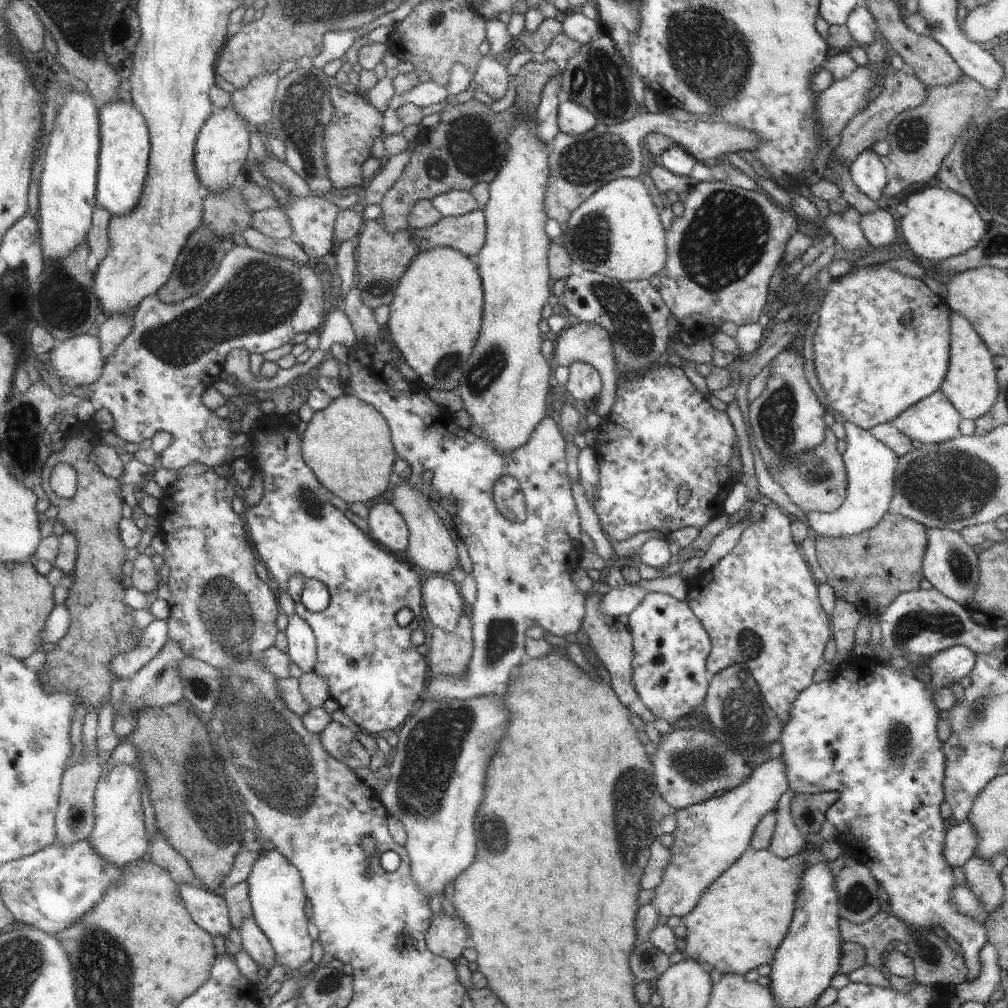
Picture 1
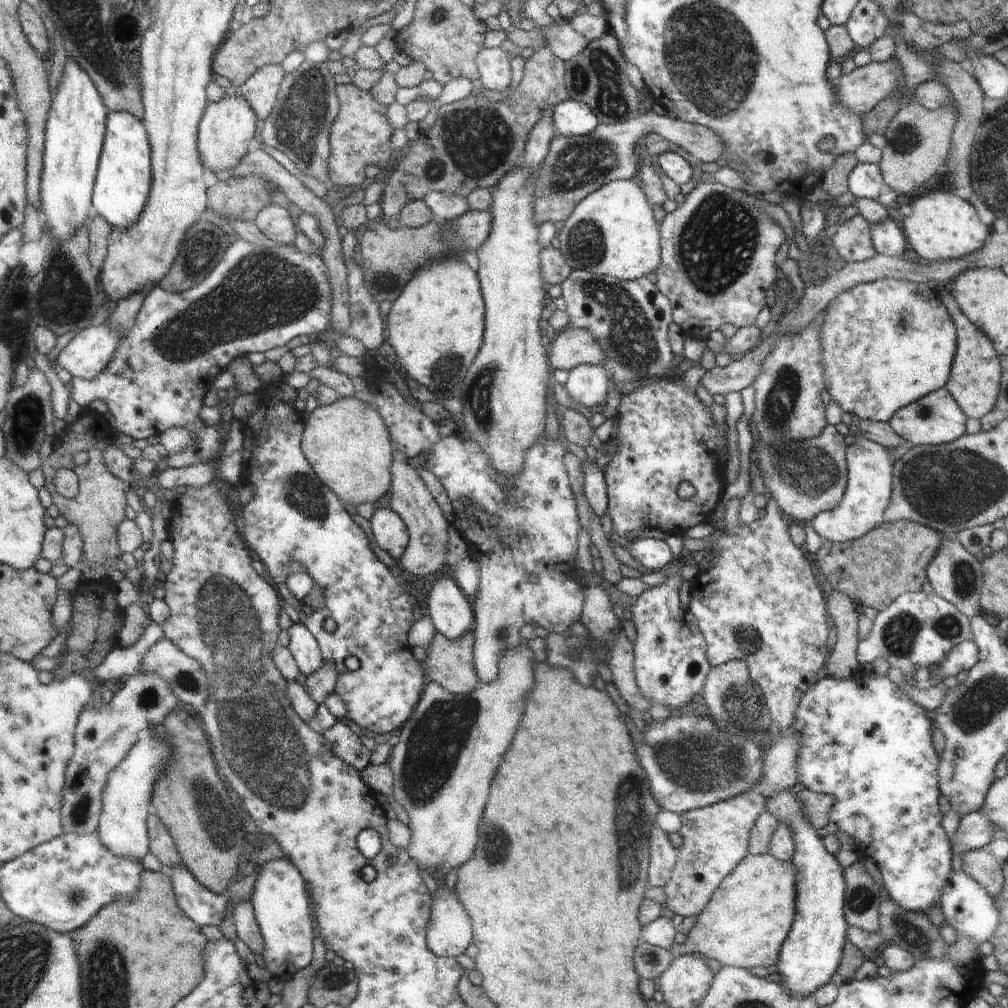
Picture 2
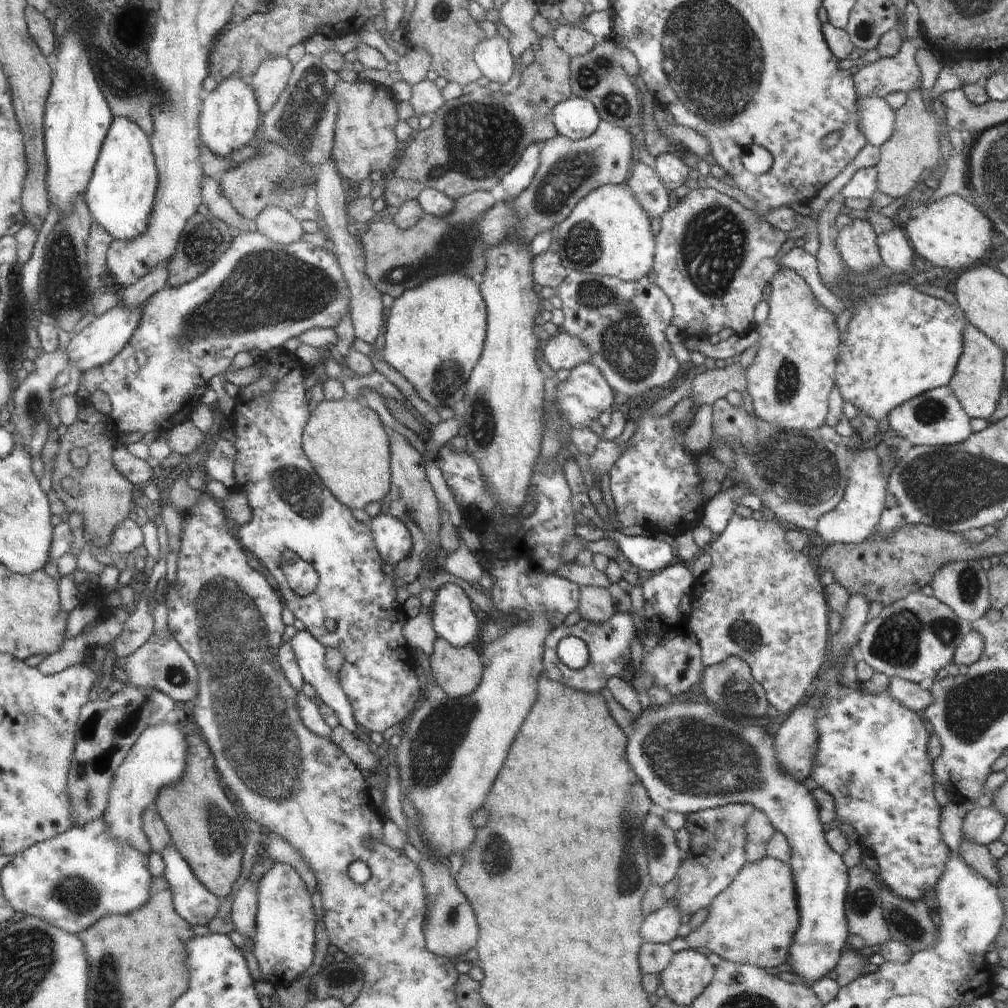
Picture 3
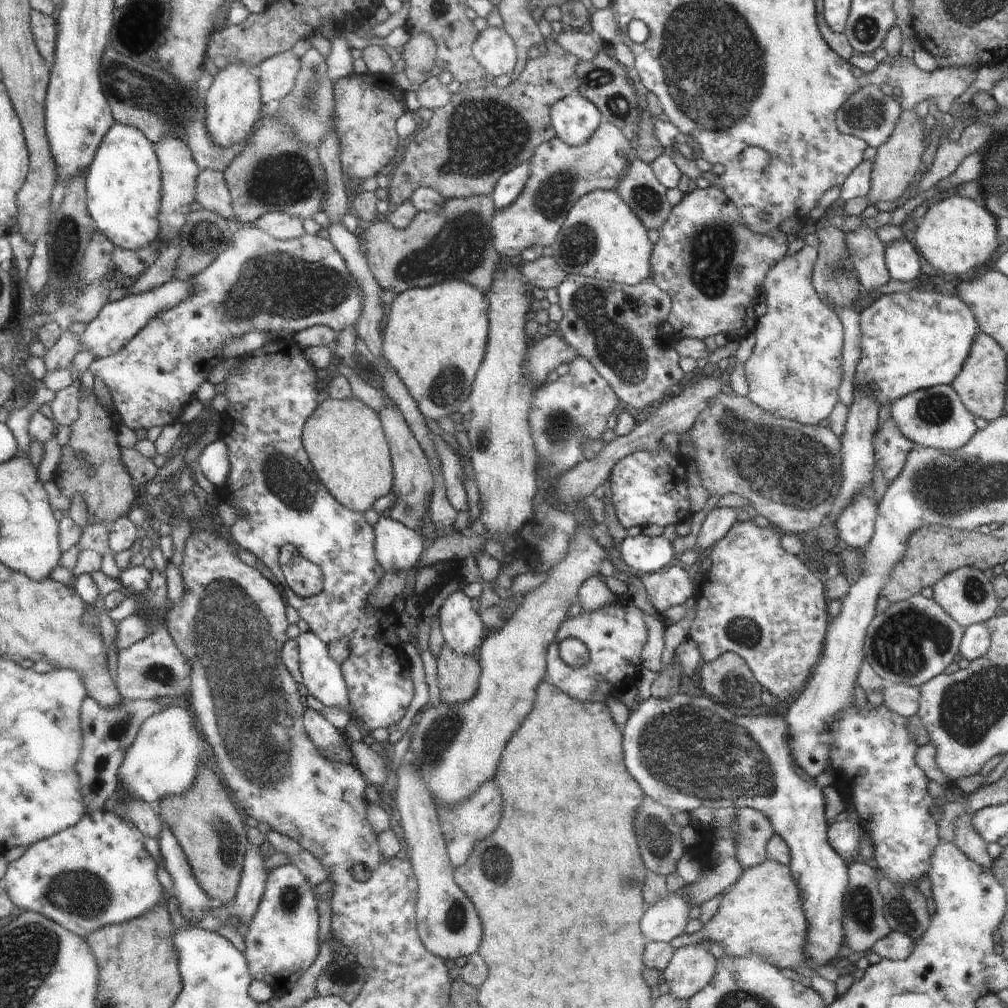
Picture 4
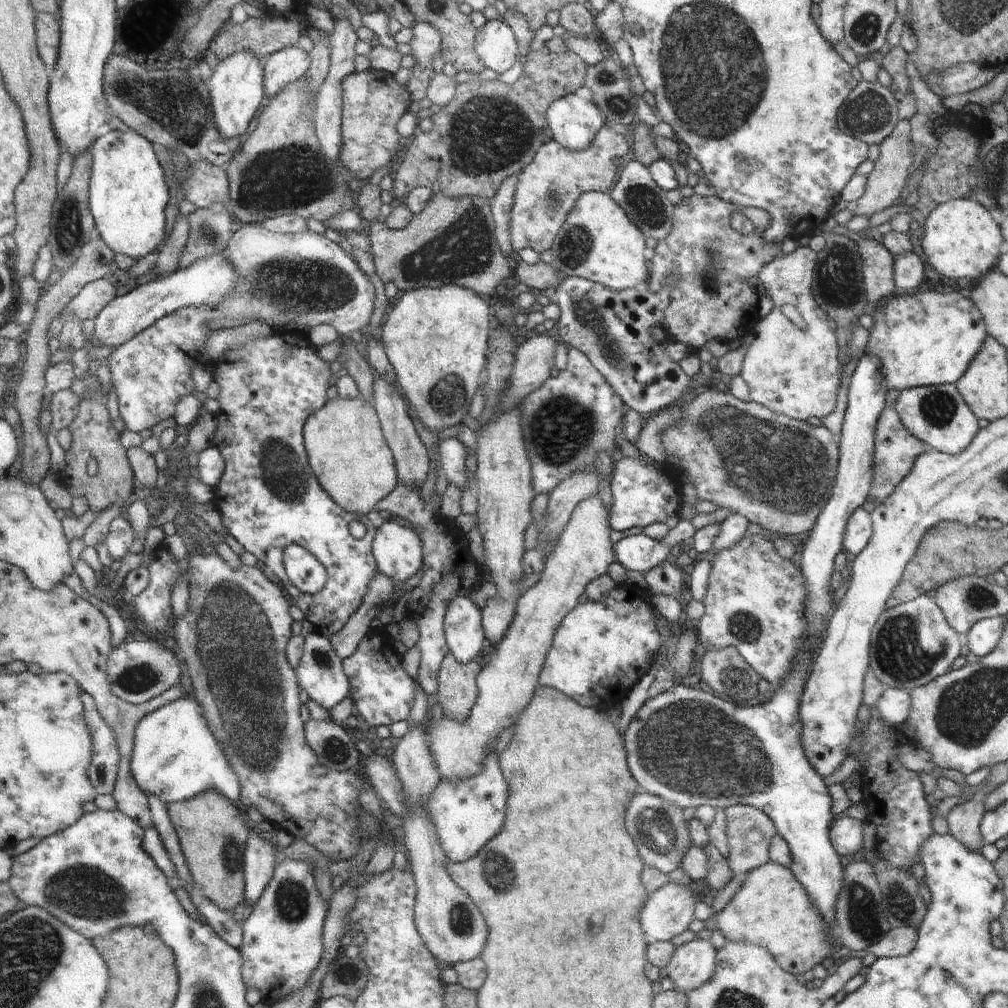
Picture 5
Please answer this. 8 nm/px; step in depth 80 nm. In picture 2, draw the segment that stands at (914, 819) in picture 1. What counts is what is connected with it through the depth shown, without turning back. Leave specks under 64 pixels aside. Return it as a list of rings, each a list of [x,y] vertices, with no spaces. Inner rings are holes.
[[[961,642],[960,645],[954,646],[949,650],[945,656],[945,661],[941,662],[937,674],[935,675],[935,682],[942,682],[948,676],[955,676],[960,674],[962,670],[970,670],[977,665],[980,660],[980,650],[976,643]],[[858,666],[854,674],[846,678],[832,678],[830,676],[822,678],[816,685],[812,686],[801,698],[800,705],[797,706],[794,717],[793,728],[796,730],[799,739],[799,749],[795,766],[797,768],[797,783],[800,782],[806,789],[815,793],[833,794],[835,801],[829,812],[829,819],[838,826],[842,832],[846,832],[850,838],[854,839],[857,845],[857,853],[860,859],[872,858],[875,862],[882,880],[884,882],[883,894],[892,899],[901,909],[914,911],[915,913],[928,913],[930,906],[940,902],[943,887],[946,886],[952,875],[952,850],[946,831],[942,828],[940,820],[940,808],[938,808],[938,754],[932,744],[932,724],[926,718],[924,707],[919,705],[900,685],[897,685],[887,674],[876,675],[874,671],[867,672]]]

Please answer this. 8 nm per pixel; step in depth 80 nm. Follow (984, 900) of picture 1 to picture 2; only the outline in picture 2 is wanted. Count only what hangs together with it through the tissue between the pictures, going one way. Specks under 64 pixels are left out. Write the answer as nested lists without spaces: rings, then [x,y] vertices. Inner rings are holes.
[[[984,848],[965,854],[960,858],[960,869],[973,878],[986,892],[996,898],[1003,889],[1002,864],[994,860]]]

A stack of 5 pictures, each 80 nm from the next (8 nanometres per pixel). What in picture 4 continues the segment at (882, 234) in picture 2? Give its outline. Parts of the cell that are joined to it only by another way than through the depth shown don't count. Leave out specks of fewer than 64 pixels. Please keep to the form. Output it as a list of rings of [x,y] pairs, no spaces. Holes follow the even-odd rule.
[[[906,238],[885,245],[885,261],[894,280],[910,282],[920,276],[920,258]]]

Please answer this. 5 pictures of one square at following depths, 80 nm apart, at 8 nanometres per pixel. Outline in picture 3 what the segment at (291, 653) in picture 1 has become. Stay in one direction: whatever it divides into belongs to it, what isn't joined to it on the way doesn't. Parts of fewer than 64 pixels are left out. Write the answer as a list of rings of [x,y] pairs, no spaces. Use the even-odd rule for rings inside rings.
[[[306,629],[297,631],[289,643],[293,648],[301,675],[305,682],[311,684],[312,688],[316,691],[317,696],[320,696],[320,700],[336,713],[341,725],[348,731],[355,733],[357,724],[353,716],[353,706],[342,686],[340,686],[340,680],[338,680],[337,675],[334,675],[332,670],[328,668],[328,664],[326,664],[326,658],[328,657],[326,648],[322,646],[322,643],[317,638],[314,638],[313,634],[310,634],[309,630]]]

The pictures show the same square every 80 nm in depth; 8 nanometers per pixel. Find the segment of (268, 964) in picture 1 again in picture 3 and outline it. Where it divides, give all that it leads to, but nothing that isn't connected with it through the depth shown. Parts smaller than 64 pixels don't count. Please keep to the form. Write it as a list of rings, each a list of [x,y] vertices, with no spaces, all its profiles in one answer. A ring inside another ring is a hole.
[[[248,879],[238,888],[230,908],[235,930],[244,938],[253,939],[256,932],[257,884]]]

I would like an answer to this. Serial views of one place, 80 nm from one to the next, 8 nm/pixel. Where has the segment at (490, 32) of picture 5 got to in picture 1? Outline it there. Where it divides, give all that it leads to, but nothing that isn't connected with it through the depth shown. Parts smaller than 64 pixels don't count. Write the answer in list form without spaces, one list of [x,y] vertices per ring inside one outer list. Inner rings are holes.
[[[489,54],[480,59],[478,68],[473,74],[473,80],[476,86],[494,101],[500,100],[506,94],[510,84],[506,66]]]

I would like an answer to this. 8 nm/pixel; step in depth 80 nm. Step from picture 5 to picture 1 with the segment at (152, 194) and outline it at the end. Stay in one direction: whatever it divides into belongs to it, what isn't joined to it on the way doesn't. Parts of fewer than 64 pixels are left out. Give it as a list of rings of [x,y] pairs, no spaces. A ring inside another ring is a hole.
[[[112,101],[100,106],[100,152],[98,173],[98,204],[122,216],[137,208],[148,174],[149,154],[151,151],[148,123],[141,111],[132,101]]]

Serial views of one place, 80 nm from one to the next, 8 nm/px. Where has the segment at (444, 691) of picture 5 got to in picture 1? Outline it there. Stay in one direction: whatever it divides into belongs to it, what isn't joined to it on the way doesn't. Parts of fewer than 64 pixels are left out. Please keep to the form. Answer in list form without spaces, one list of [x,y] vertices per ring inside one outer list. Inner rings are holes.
[[[466,611],[453,631],[438,627],[430,631],[426,647],[432,676],[462,676],[473,654],[473,630]]]

